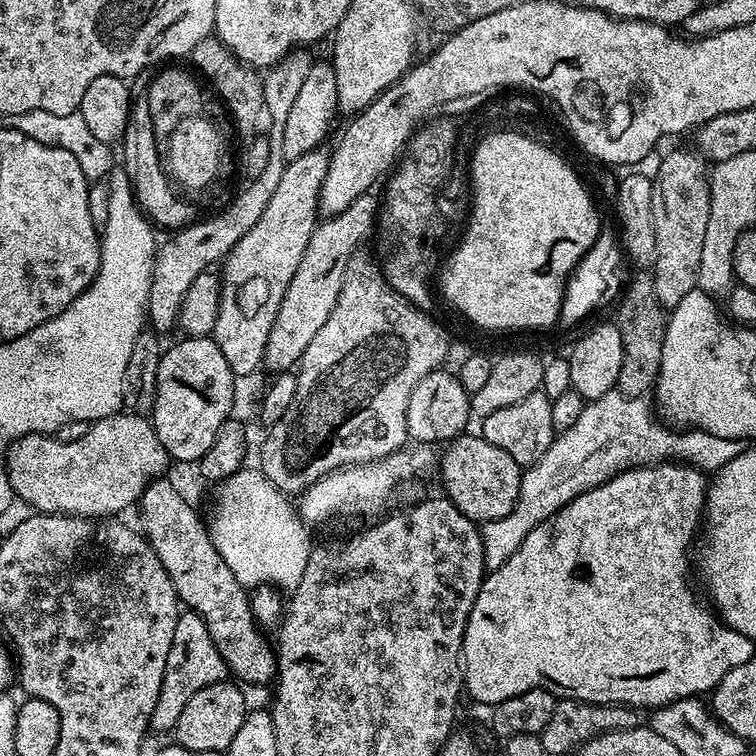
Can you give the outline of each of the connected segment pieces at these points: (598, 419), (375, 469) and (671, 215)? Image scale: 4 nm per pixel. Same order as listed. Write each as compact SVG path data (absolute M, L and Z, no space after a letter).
M615 390L602 394L602 398L585 403L578 422L574 422L574 426L570 426L570 430L557 434L552 439L550 450L546 450L546 454L542 454L542 458L538 458L538 462L529 464L523 469L514 510L510 510L510 514L506 514L506 518L486 520L479 525L480 537L484 543L485 565L489 569L502 566L506 562L506 558L510 558L510 554L514 554L514 550L518 550L518 546L522 546L526 534L530 534L530 530L534 530L534 526L538 526L543 520L549 520L559 508L566 506L578 494L596 488L599 484L605 484L626 470L647 468L665 462L679 462L695 466L705 474L714 474L726 462L730 462L730 458L737 456L741 447L741 441L738 440L718 438L714 434L706 434L697 428L677 430L675 427L665 424L658 418L654 411L653 401L648 396L630 398Z
M412 447L391 452L389 456L384 456L369 464L350 464L347 468L340 468L336 472L326 474L318 482L311 484L305 492L299 493L298 515L300 519L309 526L315 526L315 524L324 524L335 516L368 516L371 512L378 511L391 498L392 491L403 480L424 476L431 468L433 471L437 467L438 456L437 453L432 453L435 451L431 447Z
M684 148L666 153L652 176L656 261L652 264L650 275L654 294L666 310L676 308L690 290L698 287L706 222L710 222L709 179L710 168L704 157L695 150L687 152Z

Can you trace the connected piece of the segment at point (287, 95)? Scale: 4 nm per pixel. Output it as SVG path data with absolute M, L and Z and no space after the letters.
M297 50L289 52L263 73L264 82L264 110L267 119L272 119L272 125L266 129L268 145L270 146L270 158L267 159L266 169L262 174L248 182L248 186L240 191L236 198L216 216L212 216L202 222L193 221L187 227L175 231L168 242L161 243L157 251L156 261L152 268L152 281L150 282L150 294L148 295L147 323L151 331L157 334L165 334L171 328L175 329L180 314L180 303L194 283L198 274L207 271L214 262L223 261L228 252L246 234L255 222L261 218L266 210L270 198L274 196L275 187L287 168L287 163L282 150L282 130L286 130L286 118L298 98L298 89L302 87L302 81L306 74L310 74L310 66L314 62L311 51Z

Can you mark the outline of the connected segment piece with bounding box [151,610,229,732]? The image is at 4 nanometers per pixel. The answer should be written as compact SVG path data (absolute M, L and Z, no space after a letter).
M181 611L178 618L178 626L174 626L174 638L172 649L166 662L166 674L160 683L158 702L154 706L151 727L160 732L175 729L178 722L178 714L182 714L186 702L198 694L206 686L225 679L229 670L224 664L222 654L214 646L214 638L210 636L206 622L194 611Z

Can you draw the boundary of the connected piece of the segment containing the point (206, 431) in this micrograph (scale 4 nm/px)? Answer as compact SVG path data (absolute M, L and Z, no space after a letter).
M211 336L180 338L172 349L165 351L158 366L158 390L150 413L162 446L169 457L176 460L199 462L210 450L222 422L233 415L232 383L234 377L222 350L218 350Z

